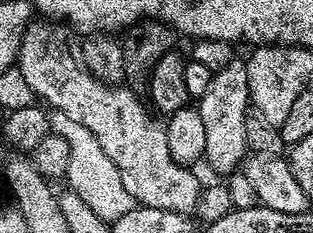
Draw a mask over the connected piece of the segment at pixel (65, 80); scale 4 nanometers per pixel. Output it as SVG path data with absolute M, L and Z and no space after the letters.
M25 37L24 43L20 46L20 57L18 67L25 77L26 83L34 90L35 97L43 100L52 110L61 110L70 120L78 120L102 144L102 152L114 160L114 164L122 174L122 184L126 184L126 192L139 203L140 206L149 206L159 210L170 210L177 214L187 215L188 209L195 207L199 203L202 193L202 183L192 175L191 169L179 166L170 156L170 148L166 144L166 133L148 119L148 114L144 111L144 106L139 102L137 95L128 88L113 88L99 82L93 74L88 71L88 67L72 51L72 46L68 42L55 42L52 38L32 38Z

